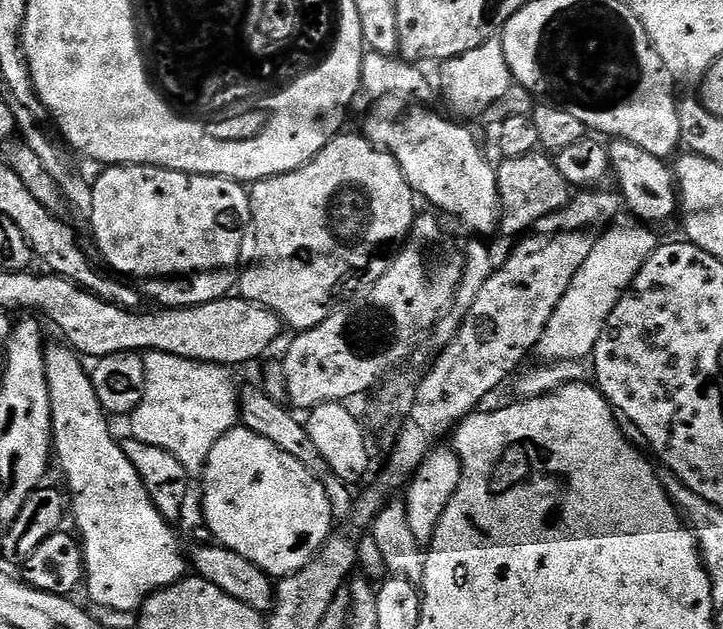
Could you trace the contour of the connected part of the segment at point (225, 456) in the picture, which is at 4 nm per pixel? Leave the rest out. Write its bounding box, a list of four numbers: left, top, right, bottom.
[202,426,334,578]

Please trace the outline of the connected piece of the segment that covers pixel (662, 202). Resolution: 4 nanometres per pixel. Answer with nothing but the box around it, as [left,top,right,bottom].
[608,139,678,226]

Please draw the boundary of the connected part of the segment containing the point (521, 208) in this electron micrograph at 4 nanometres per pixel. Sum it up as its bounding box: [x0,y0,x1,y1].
[496,150,570,238]

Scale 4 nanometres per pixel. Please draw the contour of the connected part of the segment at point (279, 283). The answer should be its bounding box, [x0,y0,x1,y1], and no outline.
[239,134,418,333]

